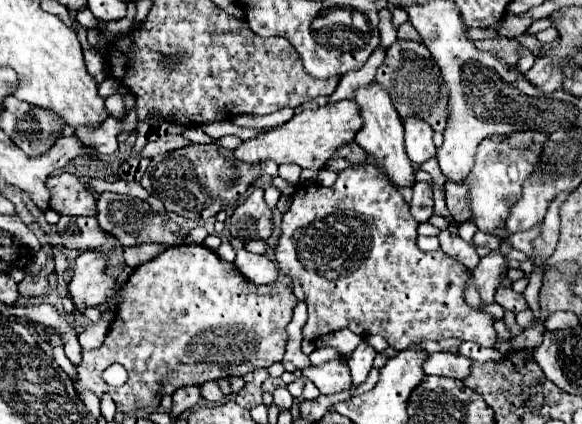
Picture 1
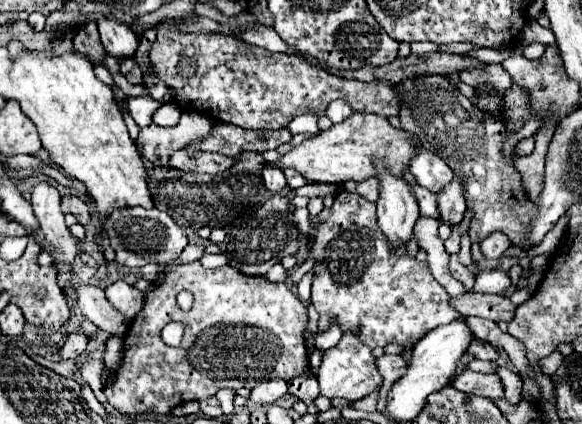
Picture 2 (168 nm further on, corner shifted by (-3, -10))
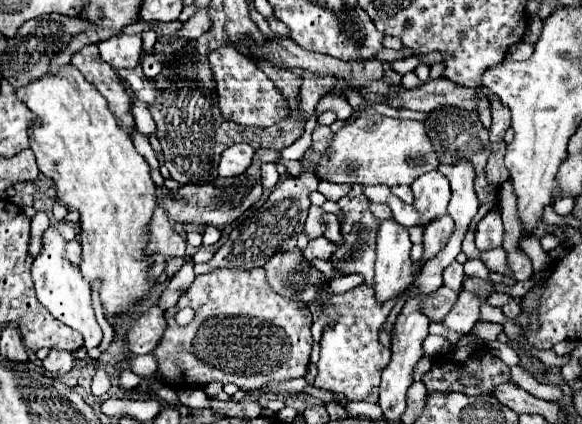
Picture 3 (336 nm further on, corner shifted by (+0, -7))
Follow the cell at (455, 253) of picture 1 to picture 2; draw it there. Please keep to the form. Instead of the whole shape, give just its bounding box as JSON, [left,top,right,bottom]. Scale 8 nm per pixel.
[449,254,475,292]

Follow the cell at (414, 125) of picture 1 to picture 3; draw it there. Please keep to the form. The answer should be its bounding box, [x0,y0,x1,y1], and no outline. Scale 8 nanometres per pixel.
[410,169,450,227]

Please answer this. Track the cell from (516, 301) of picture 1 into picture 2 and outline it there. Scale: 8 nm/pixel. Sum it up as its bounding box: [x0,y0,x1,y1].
[451,292,515,322]

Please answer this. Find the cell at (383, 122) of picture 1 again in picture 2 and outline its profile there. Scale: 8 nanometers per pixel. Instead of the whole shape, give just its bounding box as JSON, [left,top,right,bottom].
[377,166,419,248]

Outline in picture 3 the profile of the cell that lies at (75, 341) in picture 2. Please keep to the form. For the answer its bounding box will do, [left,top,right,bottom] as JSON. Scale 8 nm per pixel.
[42,351,76,375]

